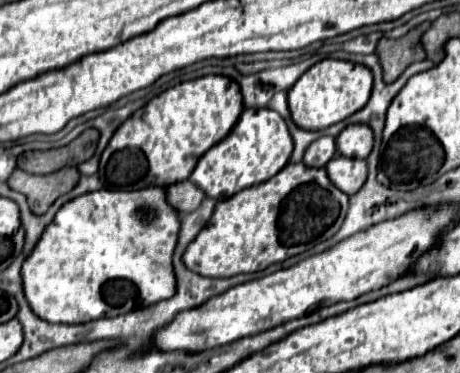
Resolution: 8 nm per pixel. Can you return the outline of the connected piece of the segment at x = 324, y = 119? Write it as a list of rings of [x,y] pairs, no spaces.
[[[325,58],[313,64],[287,92],[287,104],[293,122],[305,130],[325,130],[337,122],[343,122],[353,112],[361,110],[373,88],[373,76],[367,66],[345,60]]]

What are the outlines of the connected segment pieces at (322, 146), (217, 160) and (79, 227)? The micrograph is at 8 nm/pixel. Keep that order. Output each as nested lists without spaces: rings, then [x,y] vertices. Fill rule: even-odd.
[[[321,136],[311,142],[303,154],[303,164],[323,168],[335,156],[335,140],[331,136]]]
[[[245,108],[239,120],[235,122],[233,130],[199,158],[189,180],[197,188],[201,188],[205,196],[213,200],[229,198],[249,186],[273,178],[289,162],[291,150],[293,150],[291,134],[287,130],[287,124],[283,122],[283,118],[279,118],[279,114],[275,114],[275,110]]]
[[[149,186],[149,188],[143,188],[143,190],[131,190],[131,192],[125,192],[125,190],[95,190],[95,192],[81,194],[81,196],[69,200],[67,204],[63,204],[59,208],[53,222],[43,230],[35,248],[25,258],[25,262],[21,266],[23,294],[25,294],[25,298],[27,298],[27,302],[33,310],[33,314],[39,316],[41,320],[53,322],[53,324],[55,322],[81,324],[81,322],[89,322],[89,320],[97,320],[97,318],[105,318],[105,316],[127,314],[127,312],[131,312],[139,306],[147,306],[151,302],[171,298],[171,294],[175,294],[175,274],[173,274],[173,266],[171,266],[171,256],[173,256],[173,250],[175,250],[177,236],[179,236],[179,214],[169,206],[169,202],[165,198],[165,188]]]

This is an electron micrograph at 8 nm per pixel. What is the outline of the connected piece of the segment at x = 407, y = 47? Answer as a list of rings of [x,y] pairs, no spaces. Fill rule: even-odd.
[[[419,24],[413,30],[409,30],[405,36],[391,40],[391,38],[381,38],[377,42],[377,58],[381,62],[383,68],[383,80],[389,84],[395,78],[399,78],[399,74],[411,64],[411,62],[419,62],[425,58],[423,48],[419,46],[419,38],[423,34],[423,30],[427,30],[429,24]]]

